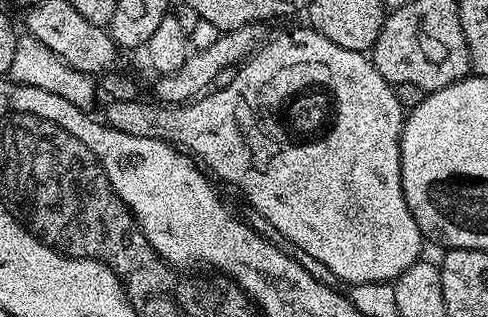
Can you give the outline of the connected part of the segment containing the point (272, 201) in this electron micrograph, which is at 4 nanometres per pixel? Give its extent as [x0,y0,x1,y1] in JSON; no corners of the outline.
[103,26,423,285]

